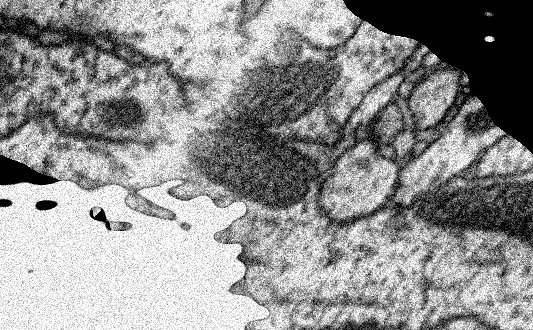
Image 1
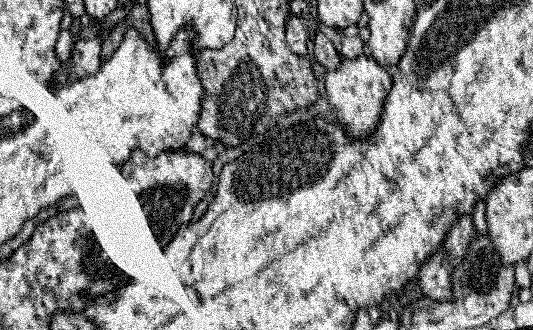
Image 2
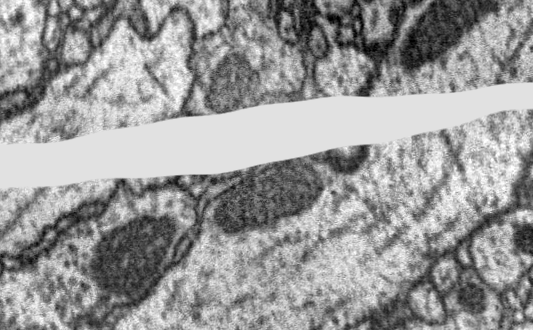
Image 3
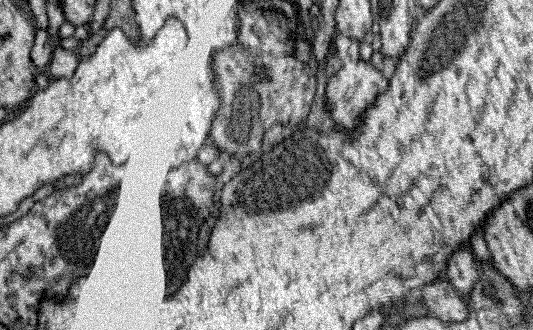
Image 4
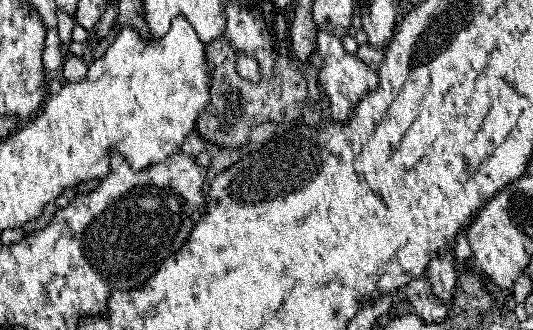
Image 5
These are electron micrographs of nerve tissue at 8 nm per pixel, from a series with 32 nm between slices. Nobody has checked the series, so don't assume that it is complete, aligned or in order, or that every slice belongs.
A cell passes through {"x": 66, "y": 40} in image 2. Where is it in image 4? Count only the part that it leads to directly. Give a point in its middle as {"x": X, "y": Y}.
{"x": 41, "y": 54}

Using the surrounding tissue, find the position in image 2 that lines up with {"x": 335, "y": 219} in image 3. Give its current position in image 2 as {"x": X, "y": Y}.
{"x": 347, "y": 193}

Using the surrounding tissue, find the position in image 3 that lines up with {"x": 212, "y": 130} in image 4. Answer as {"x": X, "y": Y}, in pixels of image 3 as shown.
{"x": 193, "y": 97}

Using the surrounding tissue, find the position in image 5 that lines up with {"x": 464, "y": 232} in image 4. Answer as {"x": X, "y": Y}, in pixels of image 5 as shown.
{"x": 449, "y": 228}

